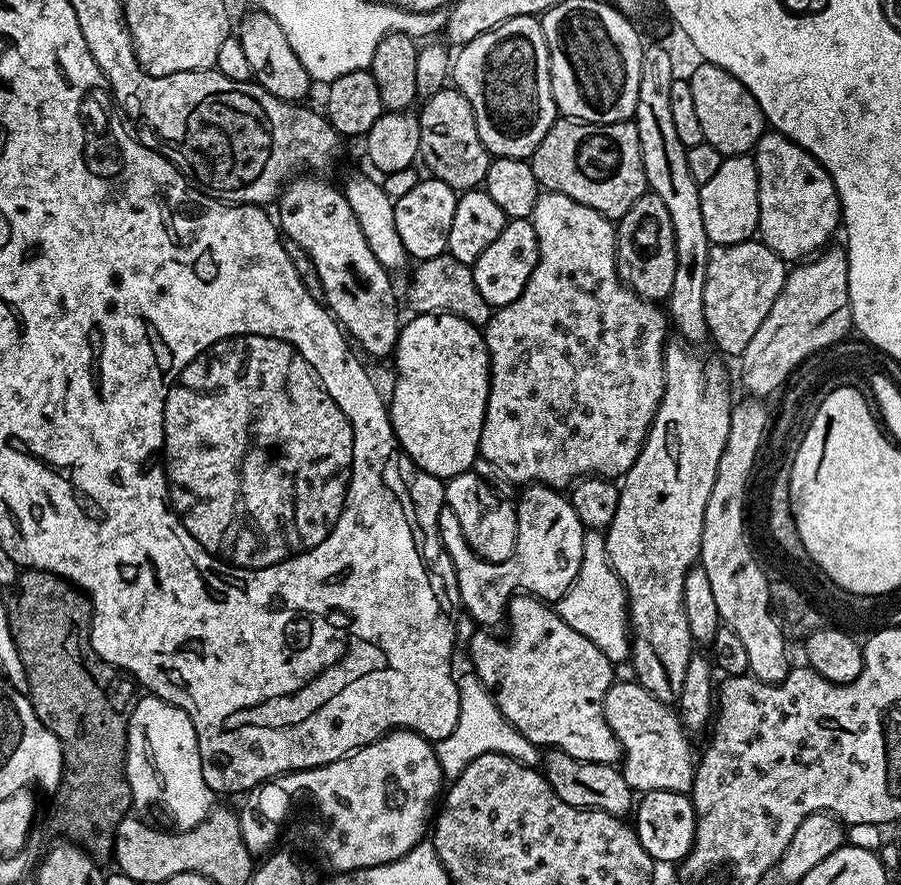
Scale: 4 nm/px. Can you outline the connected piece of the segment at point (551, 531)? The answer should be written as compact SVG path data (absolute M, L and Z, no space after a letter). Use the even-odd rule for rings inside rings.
M529 484L521 492L524 493L520 501L516 500L514 504L517 544L509 563L495 564L481 558L467 544L454 511L443 507L438 514L436 525L440 544L446 554L450 554L450 562L454 566L459 607L472 619L473 625L484 630L496 630L500 623L505 623L508 601L517 589L545 602L562 599L574 578L578 578L578 570L582 566L582 542L586 529L578 514L574 514L571 499L563 491L544 484ZM516 584L520 588L516 588Z

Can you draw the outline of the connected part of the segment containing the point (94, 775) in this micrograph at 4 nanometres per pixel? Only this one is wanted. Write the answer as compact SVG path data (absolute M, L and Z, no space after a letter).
M30 568L19 573L14 585L14 591L16 593L13 594L12 601L7 601L6 604L8 625L10 626L12 641L18 650L24 673L28 679L26 695L31 700L40 721L60 739L60 749L64 755L64 771L60 774L60 785L57 786L54 795L51 797L51 800L53 799L52 824L56 828L61 828L68 835L65 837L71 843L83 848L89 856L93 858L101 858L100 856L111 857L113 855L112 842L116 838L118 826L134 808L126 763L128 759L128 723L132 717L132 705L134 703L134 695L132 696L133 681L121 669L116 668L113 664L107 664L94 650L92 645L92 602L75 584L65 580L63 576L55 576L52 572L44 572L41 568Z

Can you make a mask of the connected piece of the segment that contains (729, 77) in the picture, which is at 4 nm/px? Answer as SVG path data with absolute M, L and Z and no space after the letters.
M707 62L697 65L687 82L694 94L694 110L698 110L704 143L714 146L724 157L751 153L766 131L766 121L754 94L750 94L734 74Z

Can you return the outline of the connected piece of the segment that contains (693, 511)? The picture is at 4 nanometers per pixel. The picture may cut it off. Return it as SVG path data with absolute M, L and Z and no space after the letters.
M684 342L669 343L664 349L664 393L662 402L652 419L652 425L648 427L648 436L644 439L644 445L640 448L638 458L634 466L625 472L622 483L619 485L620 497L618 498L618 510L614 510L614 518L608 523L606 529L606 550L608 561L618 574L618 578L624 584L624 590L628 594L628 607L626 620L630 625L632 637L632 655L630 665L636 671L635 679L647 692L654 694L663 704L675 705L682 694L682 682L686 678L686 666L694 654L694 641L690 634L690 626L686 622L686 610L682 602L682 582L686 582L686 574L692 568L697 567L700 559L700 543L702 542L702 526L706 518L706 502L710 502L710 490L714 490L714 478L718 474L718 458L722 458L724 439L730 434L730 418L734 407L734 399L728 392L724 392L724 377L728 372L716 360L703 360L695 347Z

